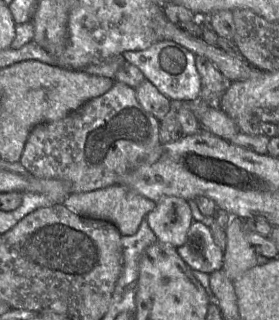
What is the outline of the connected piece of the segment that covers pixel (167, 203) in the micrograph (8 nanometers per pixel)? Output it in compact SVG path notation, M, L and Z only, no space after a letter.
M176 196L162 198L146 219L157 240L175 248L185 243L194 221L187 201Z

